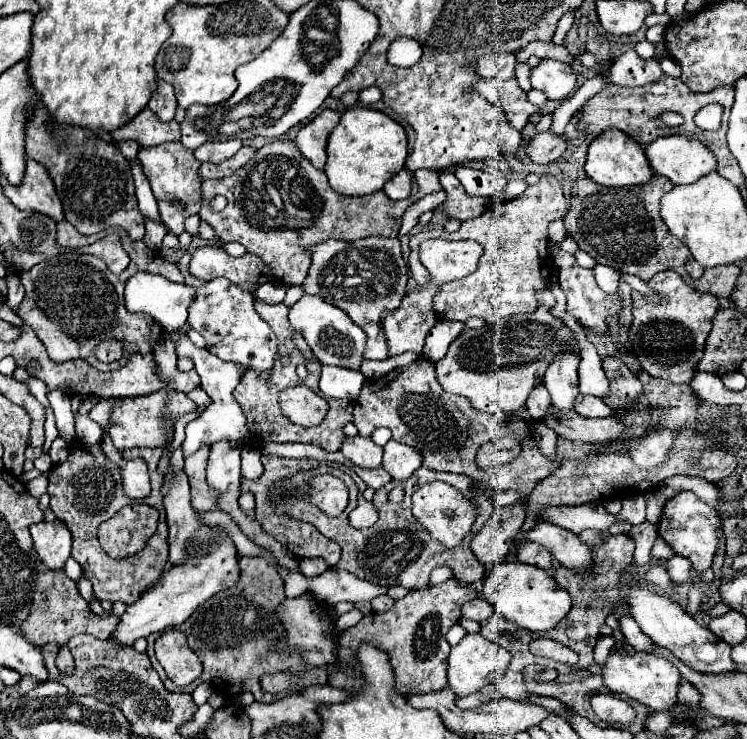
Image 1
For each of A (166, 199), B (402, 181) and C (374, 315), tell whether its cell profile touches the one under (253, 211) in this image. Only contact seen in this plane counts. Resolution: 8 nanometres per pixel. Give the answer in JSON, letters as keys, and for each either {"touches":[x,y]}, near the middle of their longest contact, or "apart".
{"A":{"touches":[201,194]},"B":{"touches":[394,199]},"C":{"touches":[340,239]}}

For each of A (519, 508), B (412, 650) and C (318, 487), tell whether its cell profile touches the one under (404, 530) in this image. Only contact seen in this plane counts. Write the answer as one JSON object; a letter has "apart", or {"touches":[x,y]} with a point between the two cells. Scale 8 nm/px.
{"A":{"touches":[476,533]},"B":{"touches":[461,582]},"C":{"touches":[316,505]}}

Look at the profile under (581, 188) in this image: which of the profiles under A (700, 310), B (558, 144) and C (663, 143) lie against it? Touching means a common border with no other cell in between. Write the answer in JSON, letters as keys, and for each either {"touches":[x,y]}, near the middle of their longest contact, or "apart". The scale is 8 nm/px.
{"A":{"touches":[660,271]},"B":"apart","C":{"touches":[666,178]}}

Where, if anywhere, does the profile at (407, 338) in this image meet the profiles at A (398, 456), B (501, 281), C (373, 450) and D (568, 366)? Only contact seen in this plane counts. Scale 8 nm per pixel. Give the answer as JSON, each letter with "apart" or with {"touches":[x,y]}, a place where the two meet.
{"A":"apart","B":{"touches":[431,303]},"C":"apart","D":"apart"}

